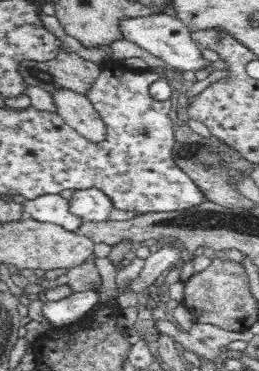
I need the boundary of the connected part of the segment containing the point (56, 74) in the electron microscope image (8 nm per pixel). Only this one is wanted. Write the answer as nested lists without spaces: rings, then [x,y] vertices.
[[[60,49],[59,55],[50,62],[23,62],[18,68],[27,83],[38,86],[46,92],[70,90],[86,96],[94,86],[101,66],[85,61],[76,53],[66,53]]]

